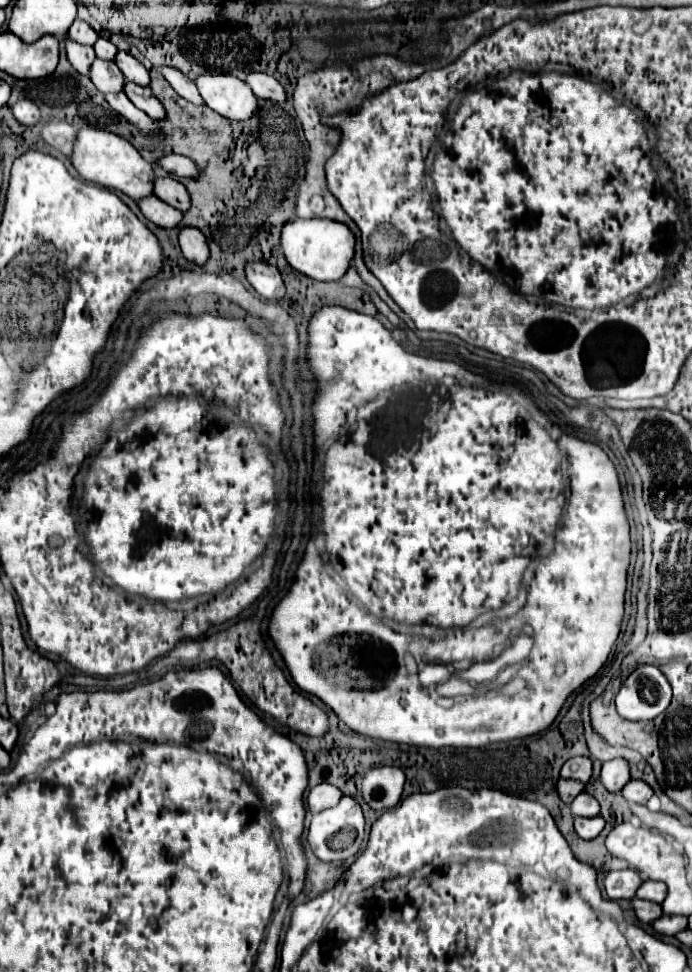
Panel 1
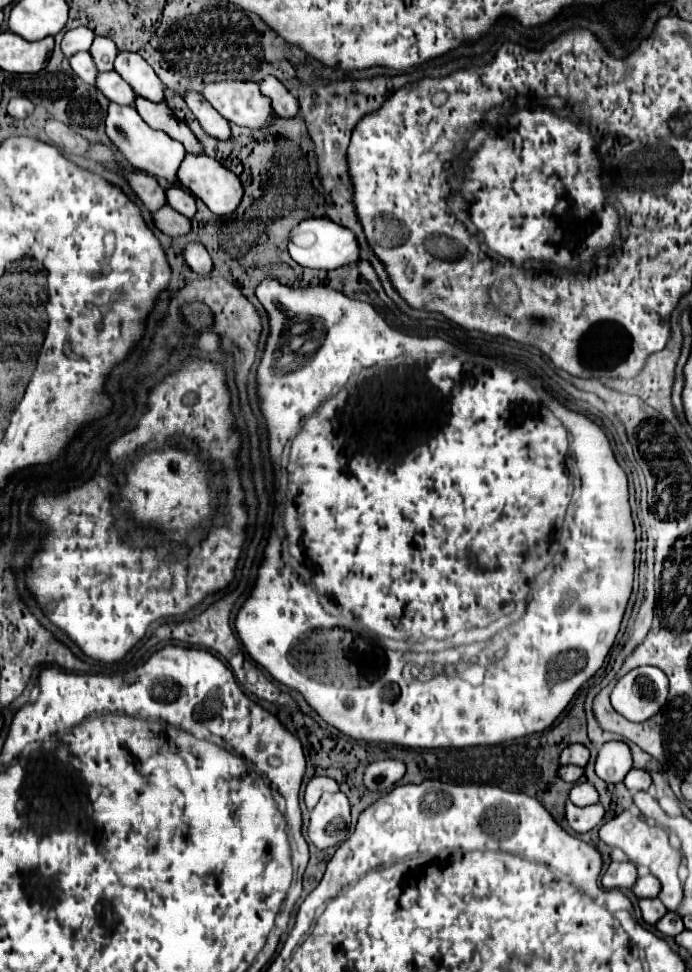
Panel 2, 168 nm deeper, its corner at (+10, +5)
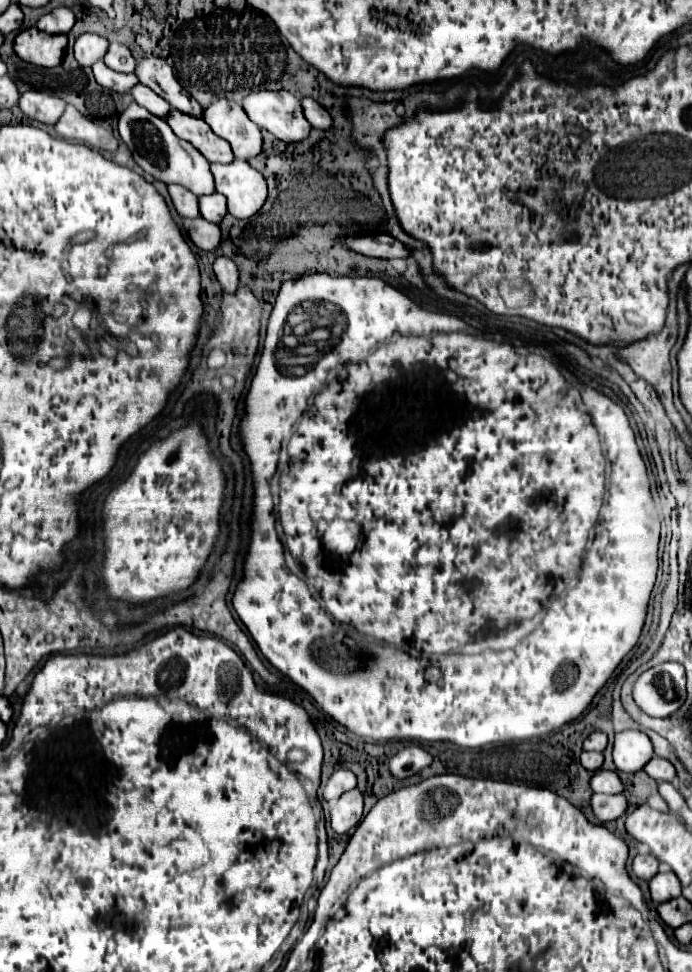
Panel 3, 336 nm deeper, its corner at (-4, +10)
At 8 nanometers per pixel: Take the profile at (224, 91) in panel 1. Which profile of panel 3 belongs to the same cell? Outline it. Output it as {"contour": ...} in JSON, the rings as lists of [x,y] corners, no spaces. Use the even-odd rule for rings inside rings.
{"contour":[[[260,90],[250,94],[242,106],[256,126],[272,132],[282,142],[302,142],[312,130],[300,100],[286,90]]]}

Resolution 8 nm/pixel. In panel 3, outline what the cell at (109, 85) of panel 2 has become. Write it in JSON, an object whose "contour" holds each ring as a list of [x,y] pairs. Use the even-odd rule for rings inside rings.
{"contour":[[[142,84],[132,88],[132,96],[140,106],[144,106],[148,112],[152,112],[158,118],[168,118],[170,110],[172,110],[168,102],[162,102],[162,98],[158,98],[158,94],[154,94],[152,90],[146,90],[146,86],[142,86]]]}

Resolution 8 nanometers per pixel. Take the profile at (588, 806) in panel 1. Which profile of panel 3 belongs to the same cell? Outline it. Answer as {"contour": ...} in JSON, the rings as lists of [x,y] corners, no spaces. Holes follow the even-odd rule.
{"contour":[[[598,770],[592,776],[592,792],[604,792],[604,794],[620,794],[622,792],[622,780],[612,770]]]}

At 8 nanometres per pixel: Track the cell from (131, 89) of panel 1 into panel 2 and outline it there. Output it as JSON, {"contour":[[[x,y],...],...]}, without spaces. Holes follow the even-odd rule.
{"contour":[[[136,97],[134,107],[144,121],[148,121],[154,129],[160,129],[168,133],[172,139],[180,141],[188,153],[194,153],[194,155],[202,153],[202,147],[194,137],[194,133],[188,129],[188,125],[180,123],[164,103],[148,103],[146,99]]]}

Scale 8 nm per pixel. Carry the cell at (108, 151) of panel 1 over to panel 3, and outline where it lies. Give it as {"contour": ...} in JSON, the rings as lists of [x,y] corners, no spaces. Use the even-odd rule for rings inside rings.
{"contour":[[[170,184],[168,190],[170,190],[172,202],[174,202],[174,206],[176,206],[176,210],[182,218],[198,218],[200,216],[198,196],[190,194],[190,190],[186,190],[182,186],[176,186],[176,184]]]}

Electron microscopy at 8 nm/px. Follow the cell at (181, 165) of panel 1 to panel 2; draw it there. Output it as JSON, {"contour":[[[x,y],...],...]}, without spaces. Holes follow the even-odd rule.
{"contour":[[[186,155],[176,177],[178,185],[190,189],[216,215],[232,213],[242,199],[240,179],[208,155]]]}

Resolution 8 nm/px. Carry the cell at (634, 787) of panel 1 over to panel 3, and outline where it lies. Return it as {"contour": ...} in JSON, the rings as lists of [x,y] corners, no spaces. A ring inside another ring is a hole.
{"contour":[[[654,756],[654,758],[644,766],[644,770],[646,770],[648,776],[654,778],[656,782],[662,782],[662,780],[672,782],[672,780],[676,778],[676,770],[674,770],[672,762],[666,760],[666,758],[658,758],[658,756]]]}

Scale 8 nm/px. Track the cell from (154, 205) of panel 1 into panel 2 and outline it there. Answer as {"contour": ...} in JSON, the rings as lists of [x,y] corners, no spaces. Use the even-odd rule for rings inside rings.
{"contour":[[[170,205],[160,207],[160,211],[152,211],[152,219],[154,219],[154,225],[170,237],[186,235],[190,231],[190,219],[174,211]]]}

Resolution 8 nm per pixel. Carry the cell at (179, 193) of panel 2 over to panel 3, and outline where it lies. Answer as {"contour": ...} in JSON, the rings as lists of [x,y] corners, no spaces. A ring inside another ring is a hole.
{"contour":[[[210,194],[210,196],[200,196],[200,214],[212,224],[220,224],[222,218],[228,214],[226,210],[226,198],[222,194]]]}

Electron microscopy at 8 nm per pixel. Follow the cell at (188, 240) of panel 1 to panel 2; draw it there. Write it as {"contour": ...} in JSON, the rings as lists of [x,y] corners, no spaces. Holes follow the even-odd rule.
{"contour":[[[188,243],[184,247],[184,259],[188,267],[198,275],[208,275],[212,271],[212,259],[202,243]]]}

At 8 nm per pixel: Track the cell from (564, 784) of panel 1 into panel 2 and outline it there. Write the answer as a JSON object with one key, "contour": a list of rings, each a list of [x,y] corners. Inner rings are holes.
{"contour":[[[564,765],[558,769],[558,777],[566,783],[576,783],[582,777],[582,773],[584,773],[584,769],[574,767],[574,765]]]}

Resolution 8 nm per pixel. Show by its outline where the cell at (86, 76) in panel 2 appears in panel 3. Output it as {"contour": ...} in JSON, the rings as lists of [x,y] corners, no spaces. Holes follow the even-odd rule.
{"contour":[[[98,60],[94,66],[94,78],[100,82],[100,86],[108,88],[108,90],[114,90],[114,92],[130,92],[132,86],[138,84],[138,76],[136,74],[120,74],[120,72],[114,72],[110,70],[102,60]]]}

